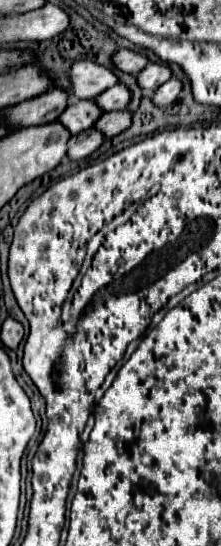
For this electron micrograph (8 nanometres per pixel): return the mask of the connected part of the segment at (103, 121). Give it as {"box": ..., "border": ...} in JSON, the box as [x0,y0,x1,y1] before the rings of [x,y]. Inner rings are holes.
{"box":[93,110,131,138],"border":[[[117,110],[117,112],[105,112],[99,116],[99,120],[93,124],[105,138],[113,138],[131,124],[131,112]]]}

